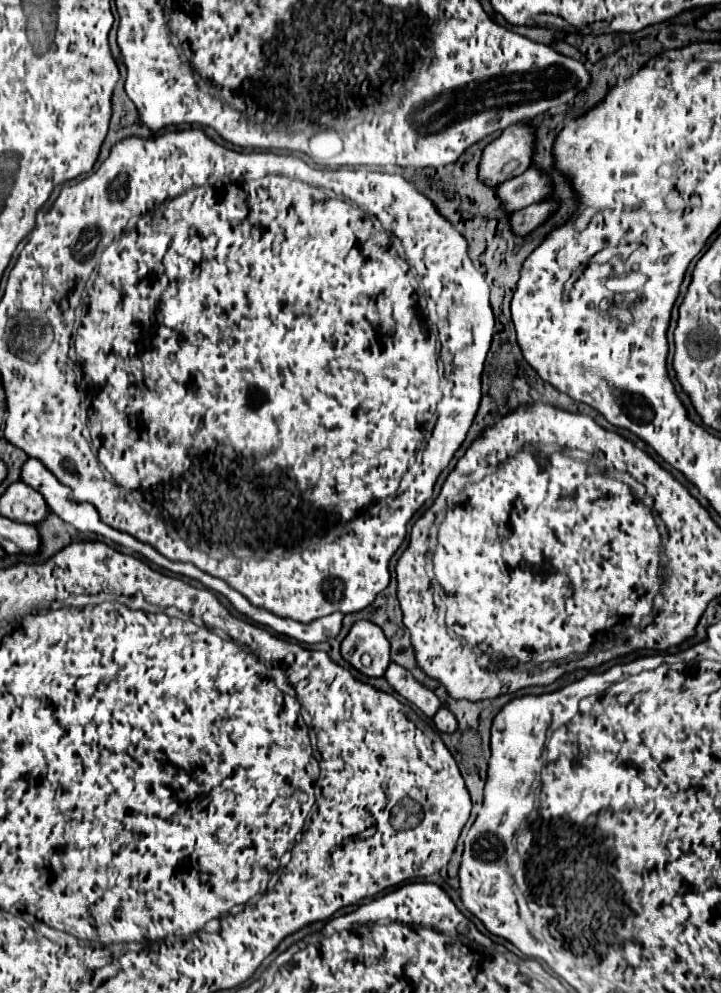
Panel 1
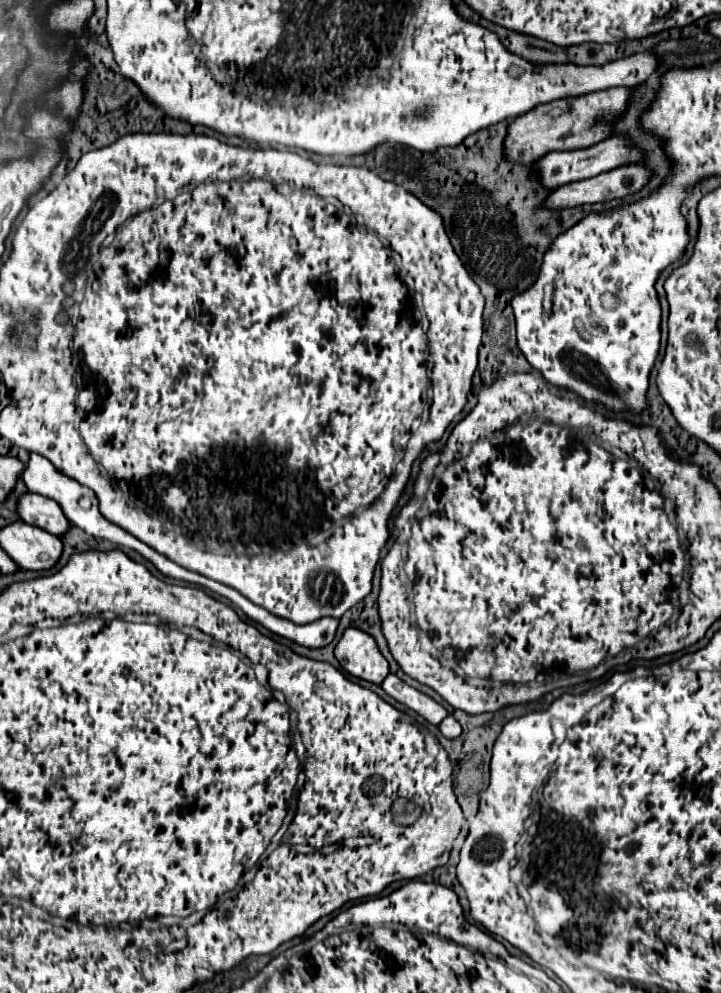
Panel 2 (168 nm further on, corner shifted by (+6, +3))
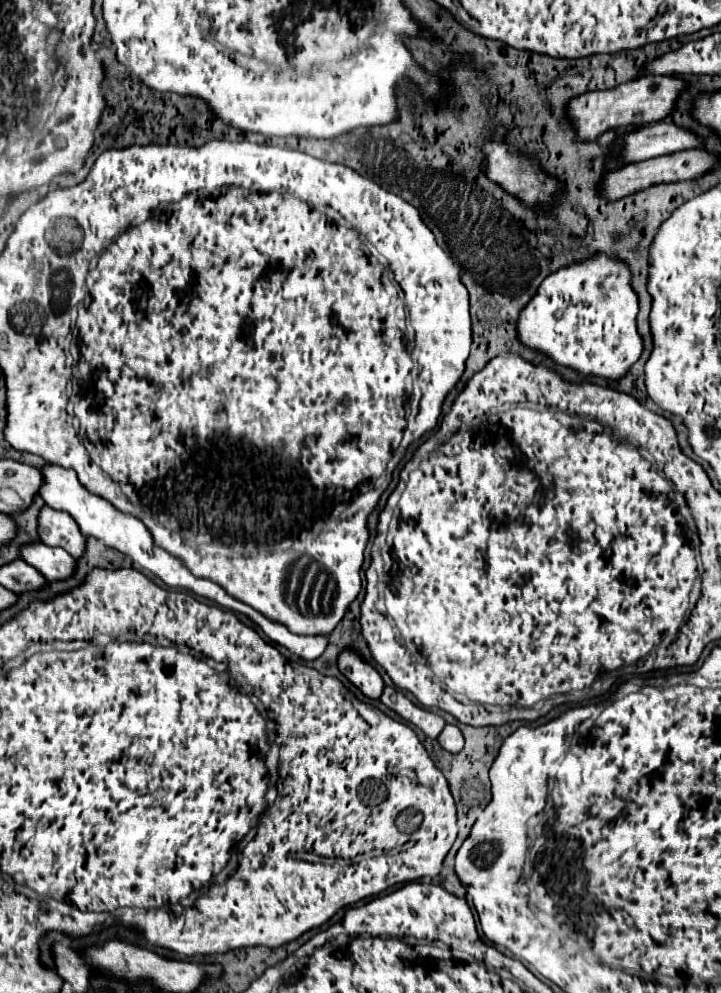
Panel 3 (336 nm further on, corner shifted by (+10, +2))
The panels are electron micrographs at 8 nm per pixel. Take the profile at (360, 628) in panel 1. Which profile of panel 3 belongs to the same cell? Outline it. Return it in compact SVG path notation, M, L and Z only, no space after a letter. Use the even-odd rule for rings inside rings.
M350 647L342 649L342 653L338 655L338 669L366 697L378 699L382 695L384 681L382 681L380 673L368 661L364 661L356 649L350 649Z

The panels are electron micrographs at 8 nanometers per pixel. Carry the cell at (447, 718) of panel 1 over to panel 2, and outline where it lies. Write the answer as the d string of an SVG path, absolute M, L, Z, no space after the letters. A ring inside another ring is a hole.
M446 716L438 728L440 728L440 732L442 732L446 738L450 738L450 740L452 740L452 738L458 738L458 736L462 734L462 726L454 720L454 716Z

